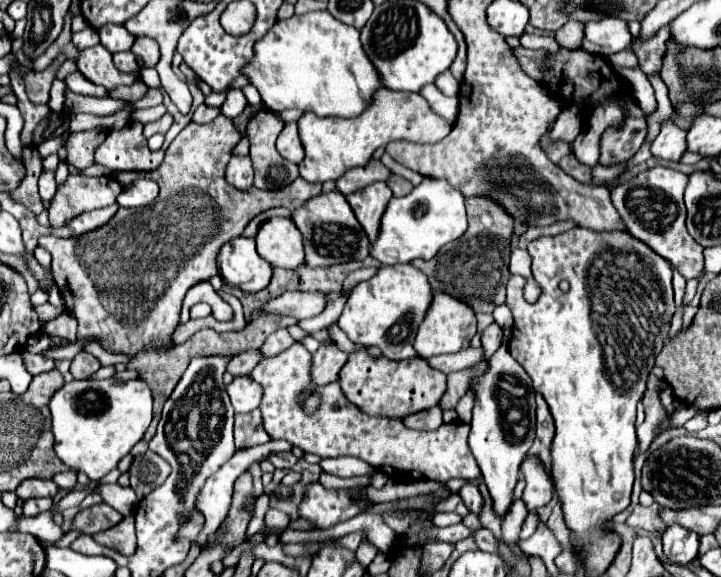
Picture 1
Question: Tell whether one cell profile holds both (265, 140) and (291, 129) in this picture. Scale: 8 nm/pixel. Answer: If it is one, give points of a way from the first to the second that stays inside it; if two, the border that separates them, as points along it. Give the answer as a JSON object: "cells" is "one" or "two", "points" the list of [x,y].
{"cells":"two","points":[[285,124],[285,127],[283,127],[283,130],[277,137],[276,148],[283,159],[298,164]]}

